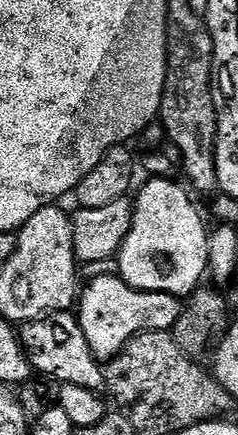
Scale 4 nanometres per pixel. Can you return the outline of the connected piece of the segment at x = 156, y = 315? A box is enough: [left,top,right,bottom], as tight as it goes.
[78,275,183,362]

